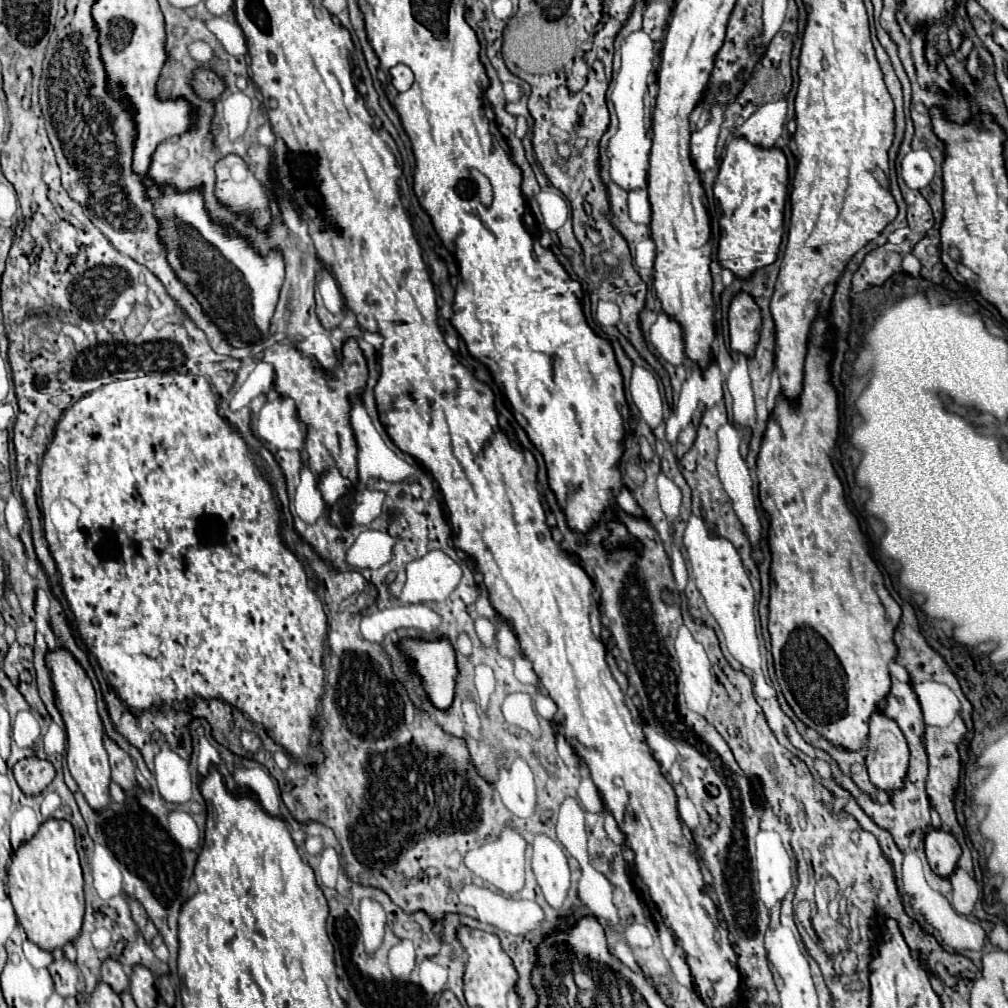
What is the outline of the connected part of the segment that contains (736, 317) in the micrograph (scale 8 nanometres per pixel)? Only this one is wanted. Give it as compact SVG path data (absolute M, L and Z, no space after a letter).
M738 293L732 299L728 323L730 323L732 351L742 353L750 359L754 355L754 349L758 343L762 317L760 317L760 307L756 305L756 301L748 293Z

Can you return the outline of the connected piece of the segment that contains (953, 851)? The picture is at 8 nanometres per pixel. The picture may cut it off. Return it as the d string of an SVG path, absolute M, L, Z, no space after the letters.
M938 829L926 835L926 857L932 871L940 877L950 877L956 869L956 863L962 855L962 849L950 831Z

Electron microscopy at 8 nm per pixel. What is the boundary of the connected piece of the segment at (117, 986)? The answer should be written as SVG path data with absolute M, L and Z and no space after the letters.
M114 959L104 961L104 965L102 965L102 981L104 981L106 985L110 985L112 991L118 993L118 995L124 993L124 991L128 989L128 985L130 985L130 979L128 979L128 975L124 973L122 965L120 965L118 961L114 961Z

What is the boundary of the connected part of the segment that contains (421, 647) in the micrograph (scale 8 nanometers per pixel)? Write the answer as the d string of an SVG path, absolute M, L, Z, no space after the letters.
M404 639L400 643L404 655L414 659L414 671L424 681L424 691L430 701L446 709L454 699L454 677L456 677L456 655L448 639L420 641Z

